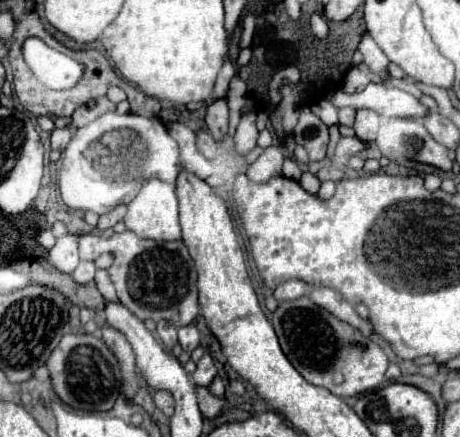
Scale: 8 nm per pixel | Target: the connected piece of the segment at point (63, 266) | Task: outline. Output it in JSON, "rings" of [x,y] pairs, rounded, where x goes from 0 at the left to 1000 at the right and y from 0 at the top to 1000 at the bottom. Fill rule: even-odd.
{"rings":[[[141,535],[124,545],[124,558],[107,572],[107,600],[133,622],[154,627],[172,604],[167,563],[172,563],[172,545],[163,535]]]}

